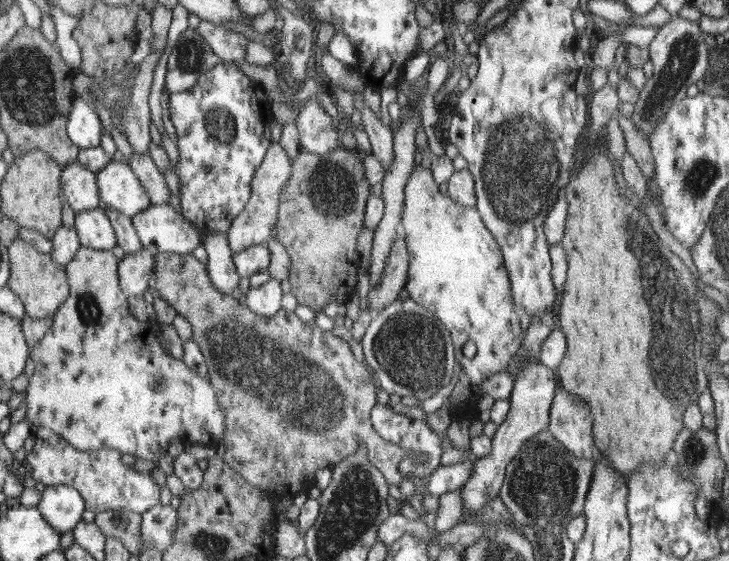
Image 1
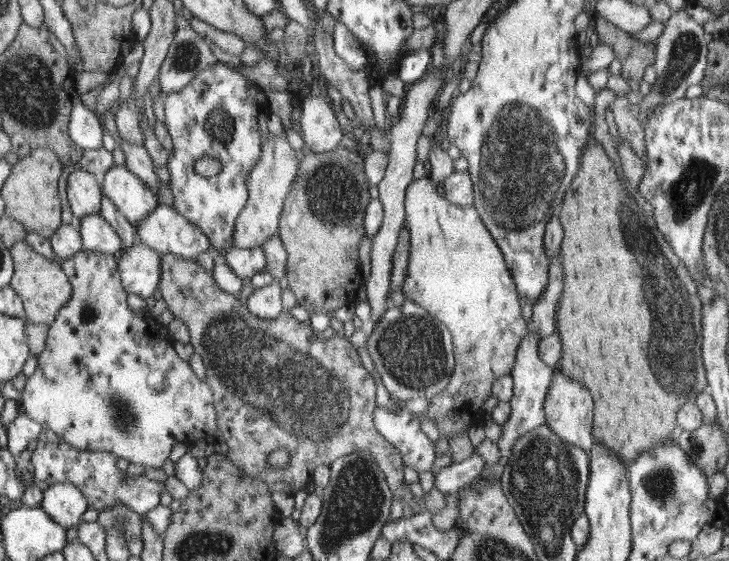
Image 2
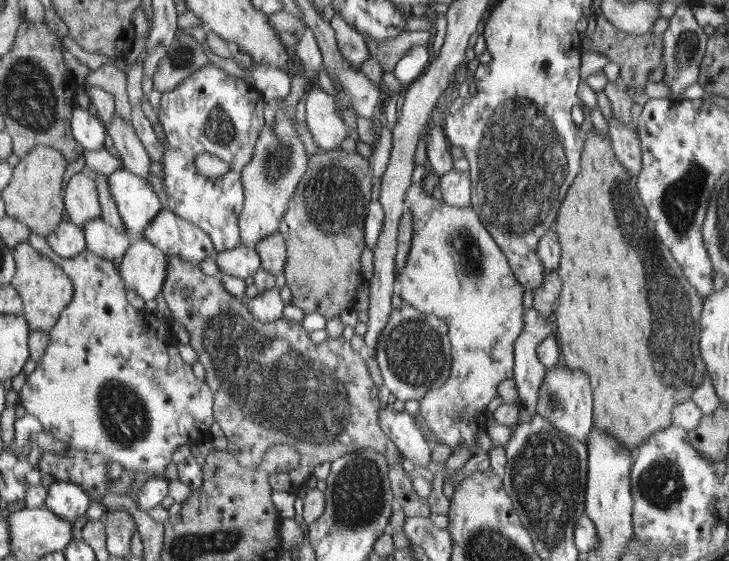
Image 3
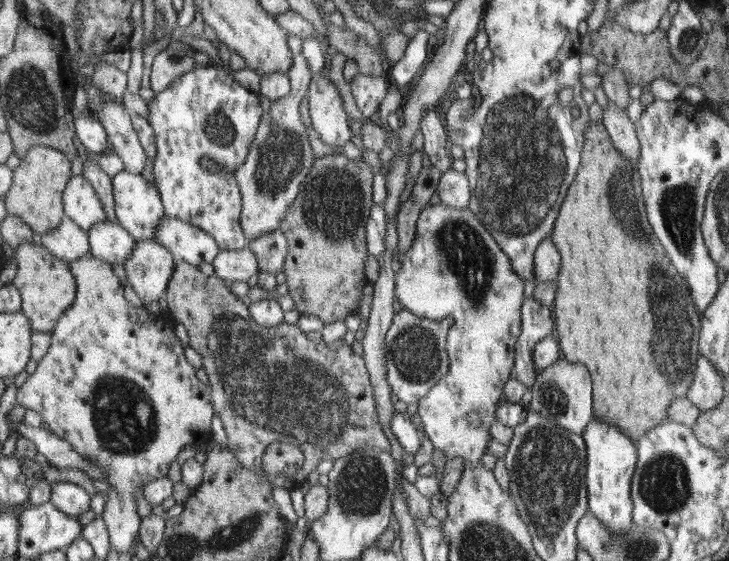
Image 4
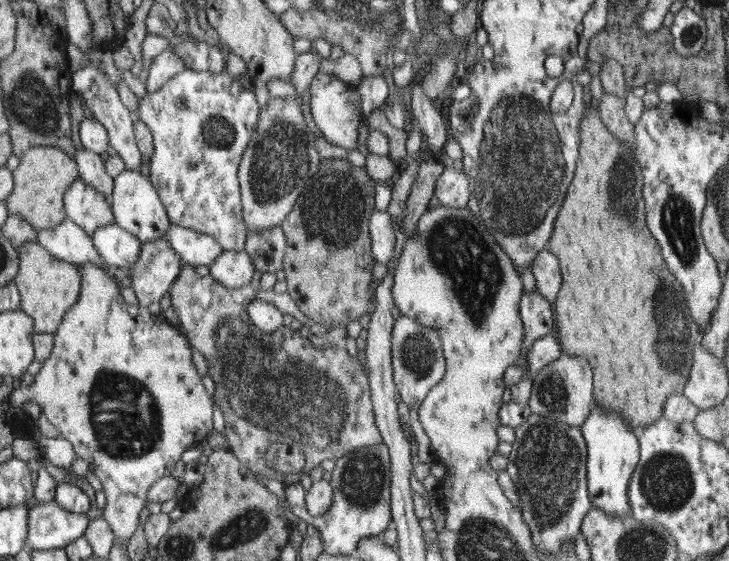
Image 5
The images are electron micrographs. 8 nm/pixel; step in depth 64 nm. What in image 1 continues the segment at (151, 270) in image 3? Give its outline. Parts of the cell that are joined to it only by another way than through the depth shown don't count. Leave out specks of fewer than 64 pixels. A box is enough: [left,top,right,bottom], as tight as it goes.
[120,247,155,296]

